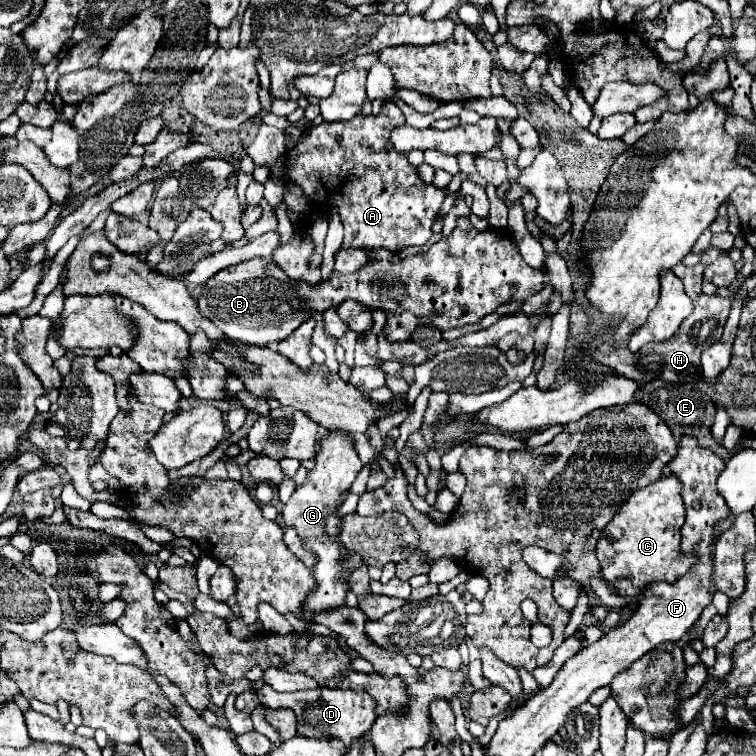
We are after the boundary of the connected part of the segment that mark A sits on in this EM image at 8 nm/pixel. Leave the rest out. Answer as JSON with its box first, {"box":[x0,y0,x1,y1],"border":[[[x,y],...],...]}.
{"box":[286,102,448,252],"border":[[[384,102],[382,112],[378,116],[356,116],[348,122],[322,122],[320,126],[312,126],[302,132],[298,144],[286,152],[286,180],[290,184],[298,184],[306,198],[310,198],[312,208],[310,214],[330,214],[336,212],[340,222],[344,224],[344,242],[342,248],[386,248],[398,252],[406,246],[422,246],[432,236],[434,216],[442,206],[448,190],[440,190],[434,184],[424,184],[414,166],[410,166],[404,154],[396,152],[390,142],[390,130],[404,124],[402,110]]]}

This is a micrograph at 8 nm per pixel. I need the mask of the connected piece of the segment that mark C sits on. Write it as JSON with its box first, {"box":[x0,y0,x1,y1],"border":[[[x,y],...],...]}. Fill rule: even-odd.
{"box":[596,476,696,604],"border":[[[662,476],[654,484],[634,490],[598,538],[596,556],[602,566],[602,578],[610,582],[616,594],[628,604],[632,604],[650,582],[676,582],[676,578],[696,562],[694,554],[680,552],[680,528],[684,524],[681,490],[682,483],[676,476]]]}

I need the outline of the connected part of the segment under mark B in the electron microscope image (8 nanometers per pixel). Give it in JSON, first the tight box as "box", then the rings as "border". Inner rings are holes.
{"box":[198,216,544,346],"border":[[[460,216],[456,222],[454,232],[448,238],[438,240],[428,252],[408,256],[404,260],[376,260],[372,256],[372,262],[356,272],[356,274],[346,274],[346,276],[332,276],[328,282],[320,282],[318,286],[310,286],[306,282],[294,282],[290,280],[274,262],[266,258],[252,258],[246,262],[240,262],[236,266],[228,266],[220,272],[216,272],[204,286],[204,290],[198,296],[198,310],[202,316],[206,316],[210,322],[214,322],[230,340],[242,342],[242,344],[256,344],[256,346],[268,346],[268,344],[278,344],[296,326],[306,322],[314,312],[324,312],[330,306],[338,306],[340,302],[348,298],[360,300],[368,308],[384,308],[386,312],[386,334],[390,342],[400,342],[400,340],[410,340],[410,334],[422,326],[424,322],[434,322],[436,328],[440,330],[450,330],[456,326],[464,326],[470,322],[482,320],[486,314],[496,312],[500,304],[510,302],[512,298],[528,298],[530,294],[538,294],[544,288],[544,276],[540,270],[530,268],[516,244],[510,240],[508,232],[498,232],[498,230],[486,230],[478,232],[472,222],[466,216]]]}

